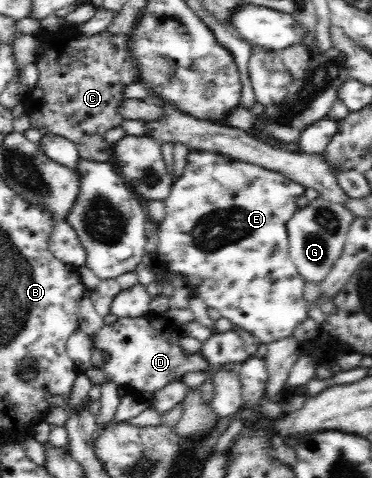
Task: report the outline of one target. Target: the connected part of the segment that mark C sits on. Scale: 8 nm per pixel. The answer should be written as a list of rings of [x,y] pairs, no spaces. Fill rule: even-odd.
[[[71,26],[70,30],[64,27],[59,32],[38,30],[36,37],[40,42],[41,57],[37,84],[30,94],[36,100],[35,115],[29,118],[31,128],[38,128],[42,135],[63,136],[71,140],[81,159],[111,162],[113,145],[106,140],[104,134],[124,122],[124,116],[118,113],[118,106],[125,100],[122,90],[124,86],[138,82],[140,77],[140,69],[131,56],[128,35],[112,35],[107,31],[84,35],[75,32],[75,26]]]

